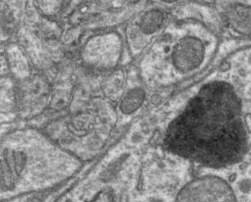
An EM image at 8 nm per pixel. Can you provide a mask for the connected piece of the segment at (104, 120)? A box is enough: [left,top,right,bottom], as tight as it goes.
[43,94,116,162]

